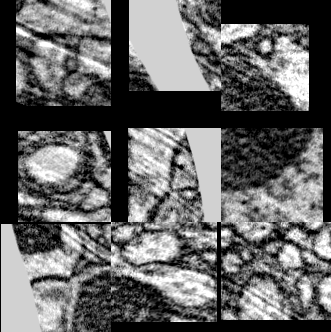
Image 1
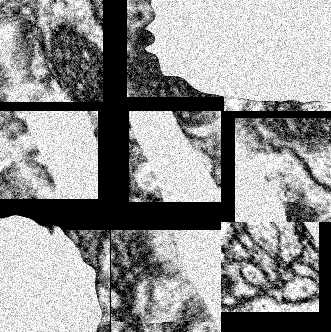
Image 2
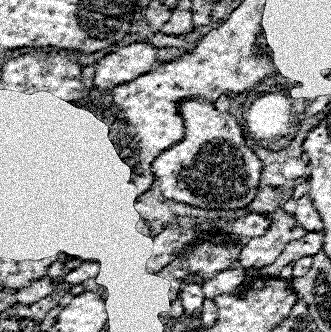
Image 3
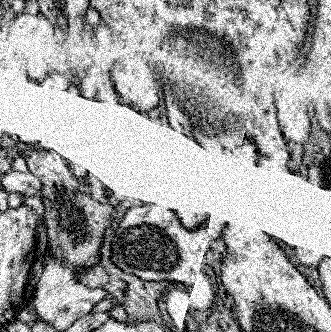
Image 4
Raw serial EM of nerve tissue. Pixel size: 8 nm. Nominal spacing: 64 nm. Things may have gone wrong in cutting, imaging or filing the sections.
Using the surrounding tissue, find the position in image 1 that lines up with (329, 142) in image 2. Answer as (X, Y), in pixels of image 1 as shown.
(70, 320)

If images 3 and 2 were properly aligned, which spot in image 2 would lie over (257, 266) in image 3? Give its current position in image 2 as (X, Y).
(251, 228)

